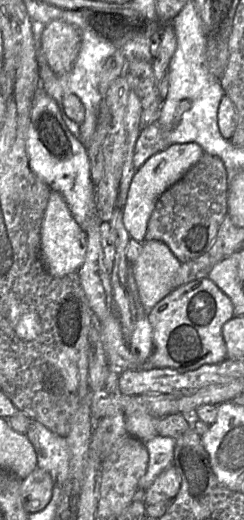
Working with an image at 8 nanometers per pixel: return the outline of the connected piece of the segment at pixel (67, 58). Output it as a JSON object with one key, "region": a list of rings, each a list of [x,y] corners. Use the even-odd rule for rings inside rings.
{"region":[[[53,20],[42,32],[40,49],[51,70],[62,76],[71,71],[80,45],[81,37],[74,26]]]}

